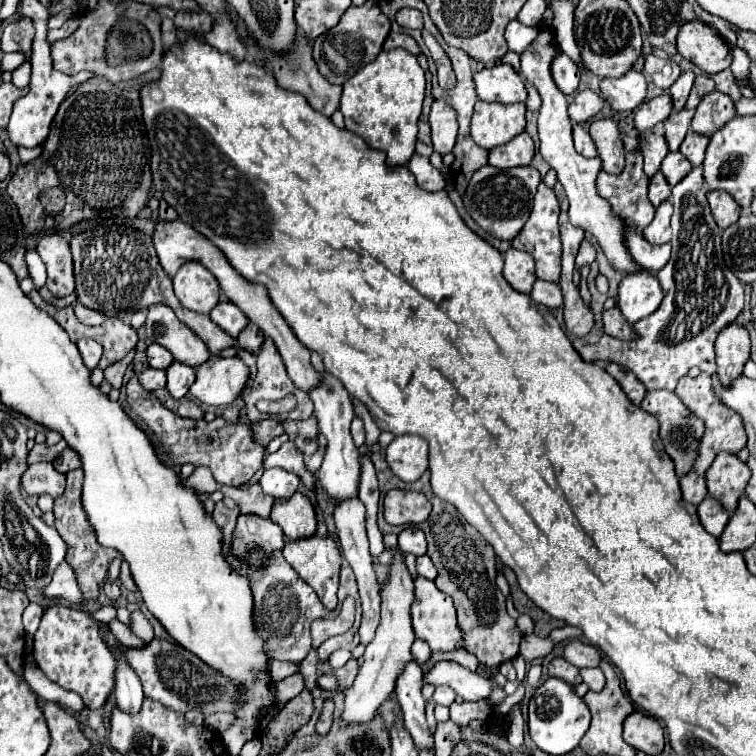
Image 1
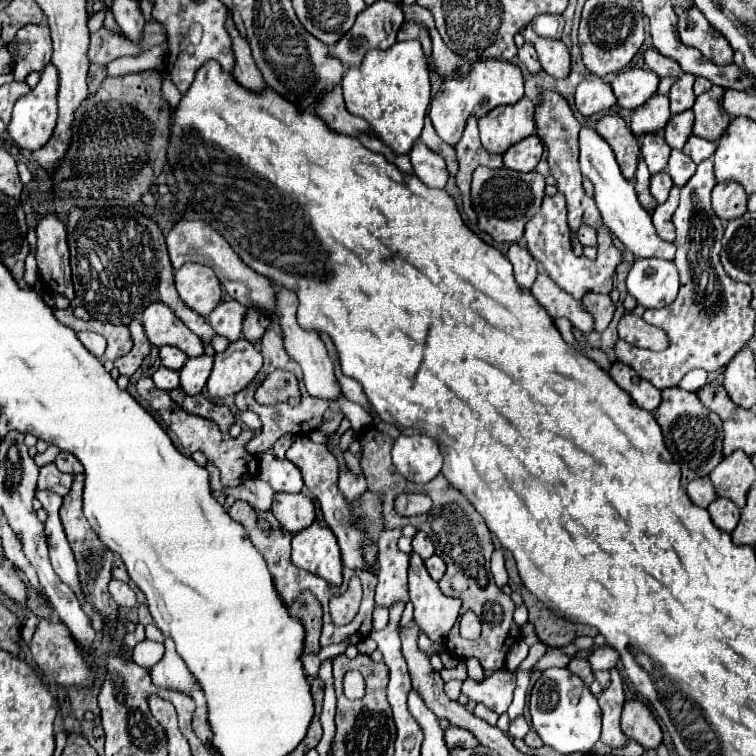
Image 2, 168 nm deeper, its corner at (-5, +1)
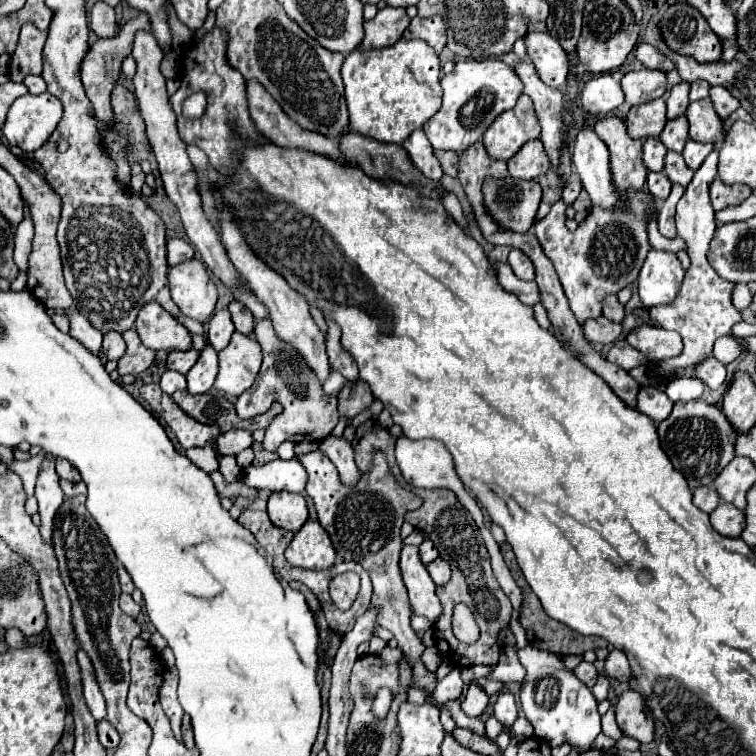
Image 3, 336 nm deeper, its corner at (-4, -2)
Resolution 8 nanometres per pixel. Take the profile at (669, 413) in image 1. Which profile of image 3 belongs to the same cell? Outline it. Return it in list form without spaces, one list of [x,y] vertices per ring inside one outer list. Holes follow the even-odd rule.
[[[704,400],[676,402],[672,414],[658,424],[658,436],[662,450],[668,454],[672,466],[684,474],[690,490],[696,490],[698,486],[710,486],[722,468],[734,458],[734,428],[722,410],[706,404]]]

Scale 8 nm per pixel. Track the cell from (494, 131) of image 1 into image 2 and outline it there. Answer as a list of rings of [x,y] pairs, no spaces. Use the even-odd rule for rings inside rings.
[[[523,97],[515,105],[501,105],[479,119],[481,143],[491,153],[505,153],[517,141],[535,133],[535,105]]]

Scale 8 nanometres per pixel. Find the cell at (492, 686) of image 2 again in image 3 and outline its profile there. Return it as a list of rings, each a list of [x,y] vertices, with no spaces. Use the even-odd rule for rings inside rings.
[[[500,692],[498,694],[498,700],[494,704],[494,716],[498,718],[498,722],[502,722],[506,726],[512,726],[516,722],[518,708],[516,708],[514,696],[510,692]]]

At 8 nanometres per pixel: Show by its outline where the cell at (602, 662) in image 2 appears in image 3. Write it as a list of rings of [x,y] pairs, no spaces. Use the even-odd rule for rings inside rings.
[[[614,650],[614,652],[608,654],[604,668],[606,668],[606,674],[610,678],[614,678],[614,680],[622,682],[622,680],[630,680],[632,678],[632,670],[630,670],[628,658],[626,658],[626,654],[622,654],[618,650]]]

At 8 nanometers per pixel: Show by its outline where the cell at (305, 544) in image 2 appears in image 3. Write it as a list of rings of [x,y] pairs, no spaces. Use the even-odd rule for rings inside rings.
[[[308,520],[292,538],[286,548],[286,560],[292,566],[311,570],[326,570],[334,566],[336,552],[326,530],[316,522]]]

